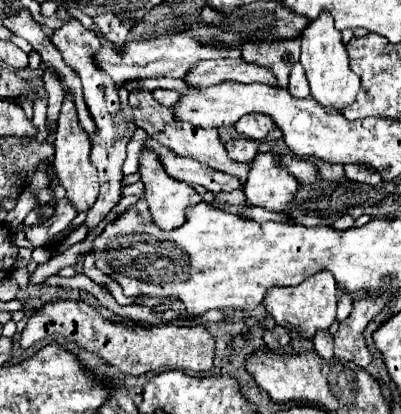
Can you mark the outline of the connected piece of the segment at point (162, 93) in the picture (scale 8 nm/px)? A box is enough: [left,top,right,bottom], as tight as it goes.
[152,88,180,108]

